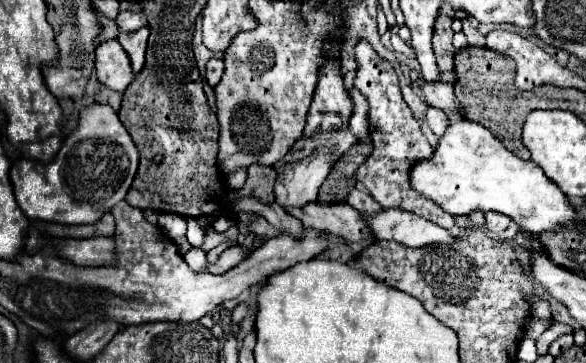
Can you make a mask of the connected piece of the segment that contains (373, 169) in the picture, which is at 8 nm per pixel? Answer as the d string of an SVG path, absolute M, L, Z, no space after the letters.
M360 40L354 50L356 50L356 62L358 62L354 88L360 90L368 100L368 106L370 106L370 110L368 110L370 138L374 144L370 158L358 168L356 178L368 188L372 198L378 204L382 204L384 208L402 208L402 210L414 212L418 216L424 216L426 220L432 220L438 226L454 228L456 226L454 216L444 212L440 206L436 206L426 196L418 194L410 184L410 172L416 166L416 162L430 160L434 150L428 144L426 136L420 132L420 124L412 116L412 110L402 100L402 94L398 88L398 78L396 78L392 64L388 60L380 58L366 40Z

